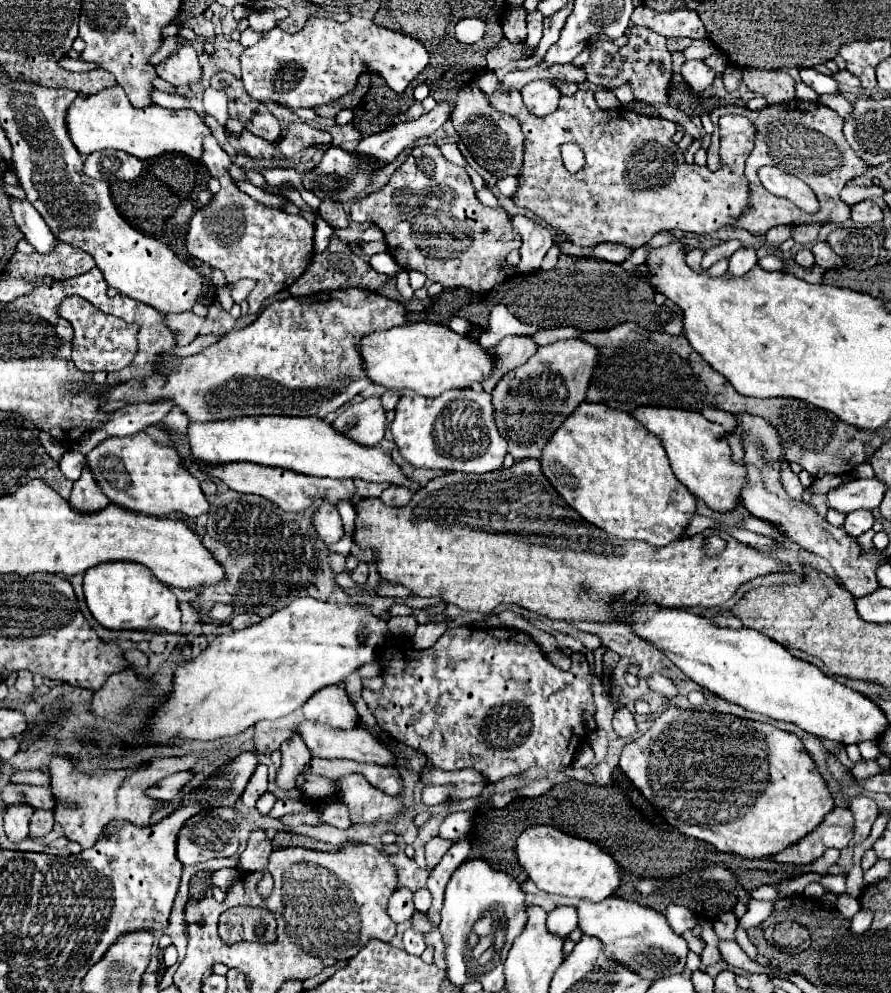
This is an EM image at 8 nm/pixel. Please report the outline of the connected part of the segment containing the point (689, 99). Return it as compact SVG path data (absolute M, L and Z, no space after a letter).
M673 70L673 80L669 88L669 104L683 110L687 116L703 116L711 114L717 106L727 104L723 98L697 98L689 88L685 88L681 74Z

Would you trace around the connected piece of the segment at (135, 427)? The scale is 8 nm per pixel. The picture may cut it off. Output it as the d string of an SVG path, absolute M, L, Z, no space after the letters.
M171 400L127 404L121 410L115 410L111 420L103 428L95 428L95 432L85 434L85 438L77 442L77 450L87 454L105 436L129 436L129 434L135 434L135 432L143 430L147 424L161 422L171 412L171 408L173 408Z

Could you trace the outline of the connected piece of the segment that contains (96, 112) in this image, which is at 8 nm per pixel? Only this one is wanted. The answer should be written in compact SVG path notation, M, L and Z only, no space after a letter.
M119 86L105 88L93 96L77 96L67 112L67 128L81 154L113 148L129 152L141 160L159 158L165 152L177 152L199 160L203 156L203 140L211 136L209 126L195 110L167 110L157 104L137 110Z

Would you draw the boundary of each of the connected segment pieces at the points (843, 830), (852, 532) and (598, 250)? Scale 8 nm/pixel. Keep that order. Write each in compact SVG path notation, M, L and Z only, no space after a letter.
M833 808L815 832L805 836L799 844L777 854L777 862L791 864L811 864L827 848L845 848L853 836L853 816L849 808Z
M855 510L855 512L847 514L843 528L849 536L861 536L863 532L867 532L873 526L873 522L875 520L869 510Z
M603 242L603 244L597 244L597 246L591 248L595 258L603 258L603 260L609 260L609 262L623 262L627 250L629 250L627 246L611 244L611 242Z

